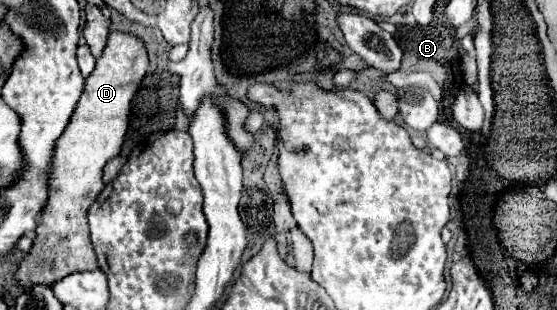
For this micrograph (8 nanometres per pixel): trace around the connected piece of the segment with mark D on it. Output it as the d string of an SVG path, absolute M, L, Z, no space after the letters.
M109 32L107 46L97 60L95 70L85 80L85 88L71 116L71 122L57 140L49 200L41 212L41 224L35 230L37 238L33 248L21 260L17 270L17 282L21 286L51 286L53 282L59 282L73 272L99 268L95 250L89 240L87 210L103 190L103 166L121 152L129 128L131 104L147 70L149 54L145 42L129 32Z

